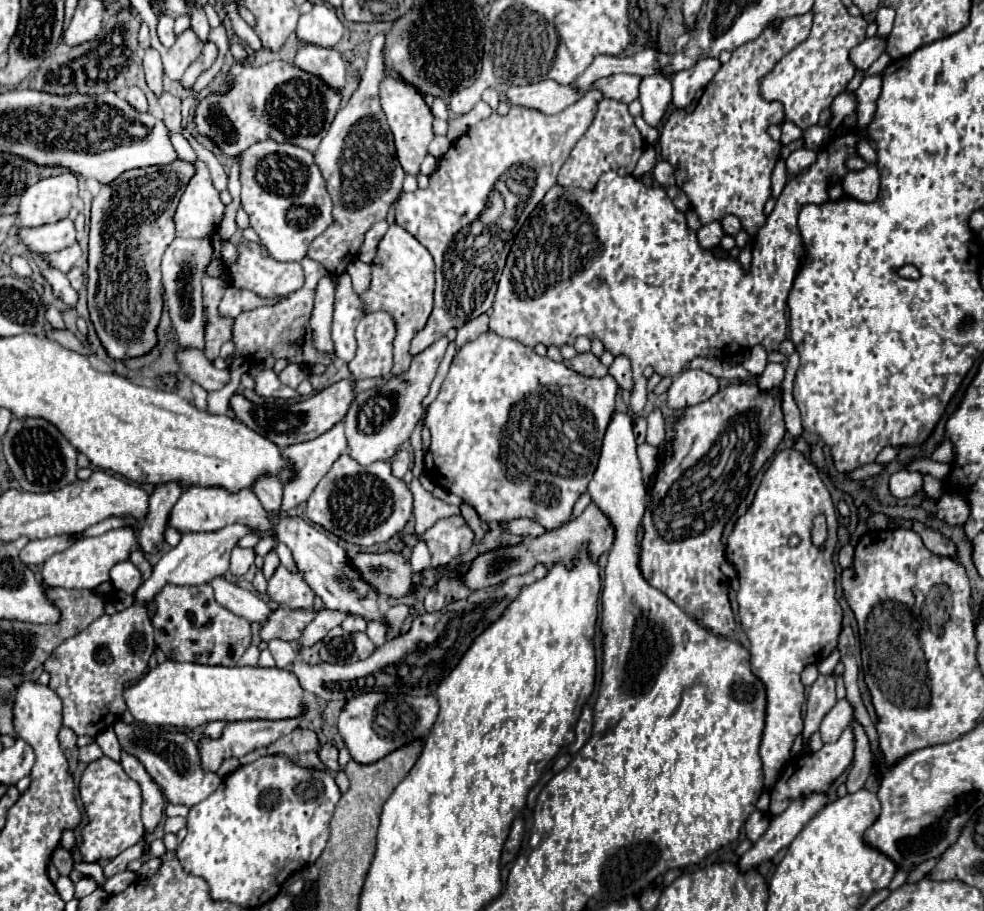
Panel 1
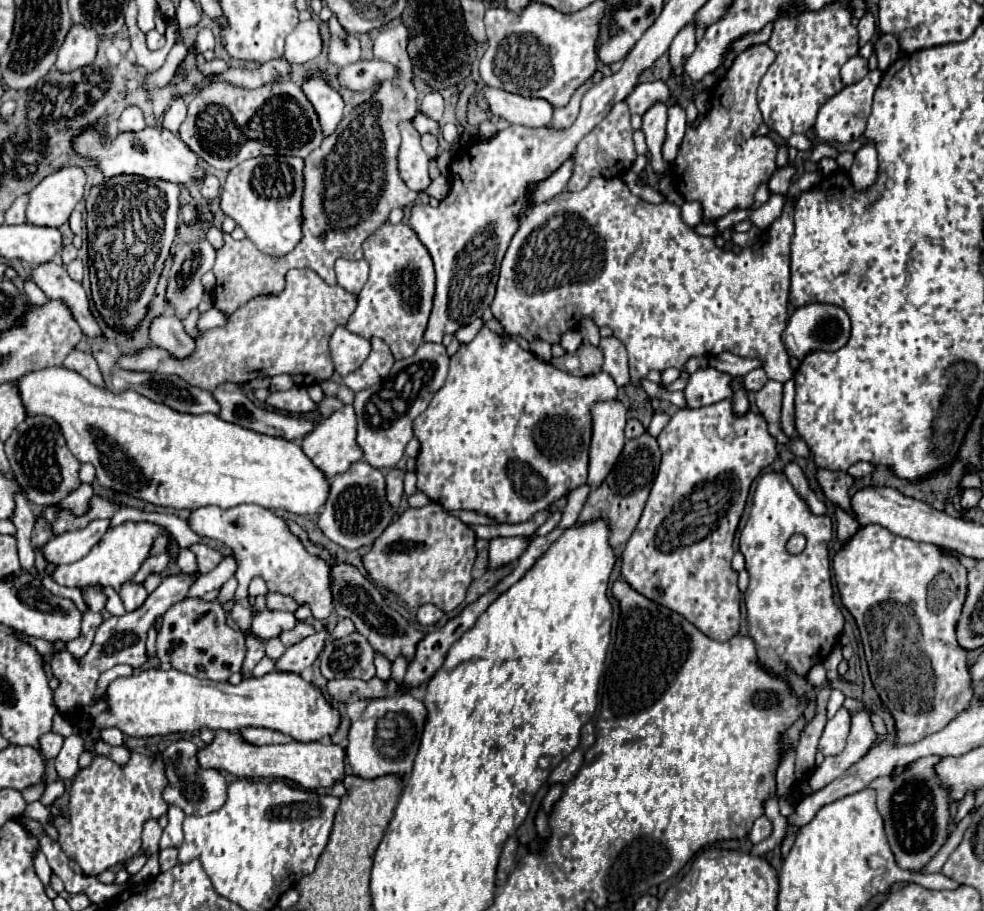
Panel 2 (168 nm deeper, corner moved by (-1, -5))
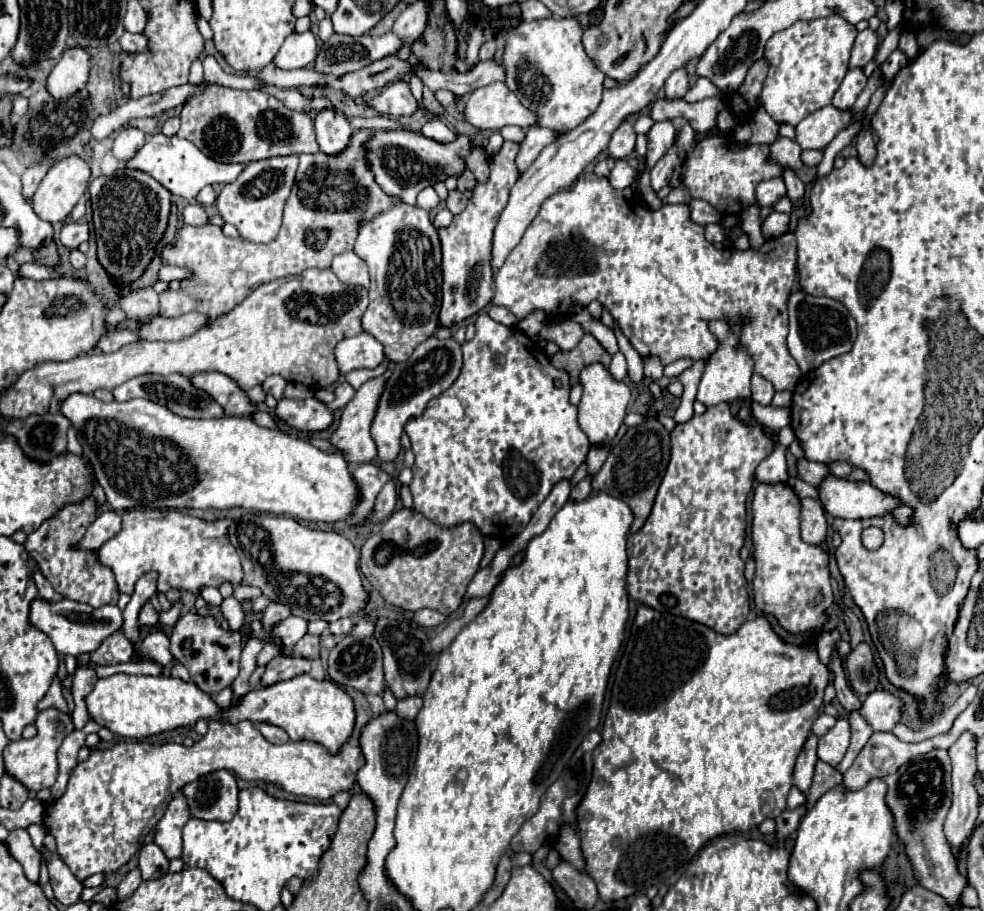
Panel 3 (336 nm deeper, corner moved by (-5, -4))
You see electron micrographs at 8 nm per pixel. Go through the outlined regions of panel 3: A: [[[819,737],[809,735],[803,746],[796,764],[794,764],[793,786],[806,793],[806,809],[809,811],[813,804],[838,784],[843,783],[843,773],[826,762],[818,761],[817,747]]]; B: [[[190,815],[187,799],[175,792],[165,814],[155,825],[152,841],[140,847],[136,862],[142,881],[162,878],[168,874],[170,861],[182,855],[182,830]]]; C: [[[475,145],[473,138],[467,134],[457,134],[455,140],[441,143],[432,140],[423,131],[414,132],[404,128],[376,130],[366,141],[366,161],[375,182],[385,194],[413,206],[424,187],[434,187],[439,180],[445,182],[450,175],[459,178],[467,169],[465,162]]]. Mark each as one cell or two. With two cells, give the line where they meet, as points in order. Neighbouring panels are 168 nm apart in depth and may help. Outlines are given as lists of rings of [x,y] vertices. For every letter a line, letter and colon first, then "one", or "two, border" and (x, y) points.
A: two, border (818, 761), (814, 766), (811, 785), (807, 793)
B: two, border (151, 841), (161, 850), (170, 860)
C: one

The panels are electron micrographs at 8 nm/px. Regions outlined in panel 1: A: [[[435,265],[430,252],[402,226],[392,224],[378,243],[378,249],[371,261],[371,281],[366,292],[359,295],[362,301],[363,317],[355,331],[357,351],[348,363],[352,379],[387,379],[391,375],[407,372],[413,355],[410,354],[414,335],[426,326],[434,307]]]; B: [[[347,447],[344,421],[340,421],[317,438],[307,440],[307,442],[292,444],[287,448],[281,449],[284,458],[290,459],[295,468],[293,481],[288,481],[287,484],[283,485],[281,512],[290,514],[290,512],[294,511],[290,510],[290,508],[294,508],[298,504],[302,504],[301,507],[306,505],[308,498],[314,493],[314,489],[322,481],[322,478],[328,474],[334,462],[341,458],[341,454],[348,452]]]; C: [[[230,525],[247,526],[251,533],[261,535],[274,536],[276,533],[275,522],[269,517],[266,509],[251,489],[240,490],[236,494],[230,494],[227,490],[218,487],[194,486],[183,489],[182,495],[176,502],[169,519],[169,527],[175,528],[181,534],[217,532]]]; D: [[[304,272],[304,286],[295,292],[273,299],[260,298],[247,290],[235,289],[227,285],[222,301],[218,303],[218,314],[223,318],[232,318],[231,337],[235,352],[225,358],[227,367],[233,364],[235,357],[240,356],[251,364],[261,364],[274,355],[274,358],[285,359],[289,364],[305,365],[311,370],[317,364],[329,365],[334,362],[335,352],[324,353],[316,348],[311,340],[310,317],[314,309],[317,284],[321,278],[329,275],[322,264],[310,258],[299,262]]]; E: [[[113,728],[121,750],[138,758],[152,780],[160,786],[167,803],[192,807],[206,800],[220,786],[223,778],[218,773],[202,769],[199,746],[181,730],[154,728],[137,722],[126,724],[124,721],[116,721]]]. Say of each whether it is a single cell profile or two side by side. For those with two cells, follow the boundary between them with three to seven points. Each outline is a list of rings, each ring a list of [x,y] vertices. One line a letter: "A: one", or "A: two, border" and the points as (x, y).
A: two, border (363, 315), (382, 310), (393, 319), (394, 337), (390, 370), (393, 374)
B: one
C: one
D: two, border (281, 299), (242, 311), (234, 319)
E: one

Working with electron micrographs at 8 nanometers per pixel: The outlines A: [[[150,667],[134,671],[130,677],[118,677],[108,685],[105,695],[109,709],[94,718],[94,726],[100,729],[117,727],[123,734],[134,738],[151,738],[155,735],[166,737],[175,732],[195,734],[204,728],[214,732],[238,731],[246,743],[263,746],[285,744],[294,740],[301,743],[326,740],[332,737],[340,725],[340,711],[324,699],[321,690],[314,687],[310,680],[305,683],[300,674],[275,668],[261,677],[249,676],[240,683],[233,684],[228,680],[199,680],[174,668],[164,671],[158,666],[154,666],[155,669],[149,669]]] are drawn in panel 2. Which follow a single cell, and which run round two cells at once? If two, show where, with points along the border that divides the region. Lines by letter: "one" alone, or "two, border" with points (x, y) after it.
A: two, border (237, 730), (244, 726), (266, 727), (280, 730), (293, 740)

